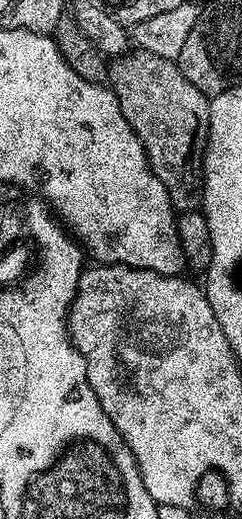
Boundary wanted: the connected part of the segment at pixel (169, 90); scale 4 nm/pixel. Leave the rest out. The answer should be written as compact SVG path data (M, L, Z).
M129 50L111 61L107 83L118 98L118 106L122 106L126 122L130 122L134 134L138 134L158 182L166 186L172 207L177 213L197 211L202 204L204 153L208 151L209 97L198 90L198 86L194 86L186 74L182 74L177 61L158 58L156 54L139 50Z

